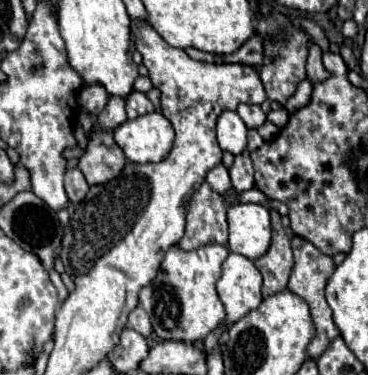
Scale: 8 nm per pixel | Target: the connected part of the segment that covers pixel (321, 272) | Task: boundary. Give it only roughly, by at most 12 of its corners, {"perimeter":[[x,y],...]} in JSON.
{"perimeter":[[292,235],[294,269],[288,289],[310,307],[316,335],[308,355],[318,359],[340,335],[324,297],[334,273],[330,255]]}

